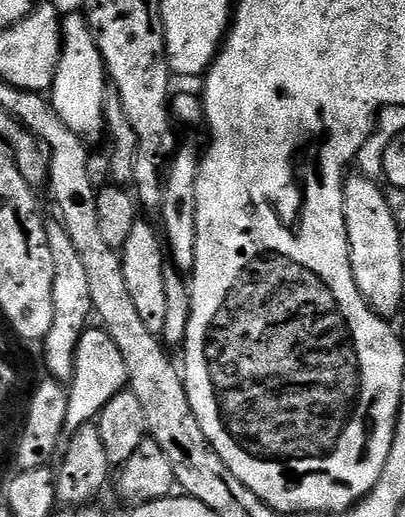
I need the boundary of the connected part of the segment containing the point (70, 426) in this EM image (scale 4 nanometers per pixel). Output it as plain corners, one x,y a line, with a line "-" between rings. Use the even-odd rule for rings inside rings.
89,326
78,340
74,356
74,374
67,386
64,439
73,438
73,434
85,424
92,423
117,393
127,388
128,371
125,360
117,344
109,338
99,326

